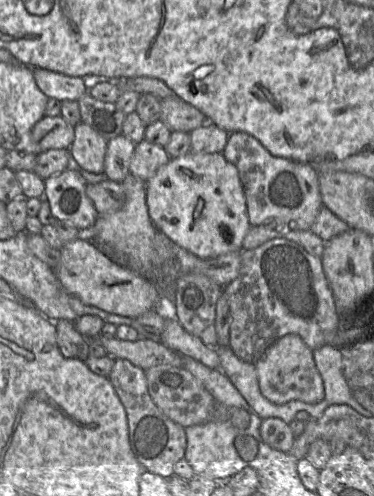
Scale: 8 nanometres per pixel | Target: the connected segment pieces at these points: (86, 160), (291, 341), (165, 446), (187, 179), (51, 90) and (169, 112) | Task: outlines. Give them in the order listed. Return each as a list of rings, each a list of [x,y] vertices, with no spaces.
[[[84,122],[74,126],[75,137],[69,148],[72,166],[88,172],[104,172],[107,140]]]
[[[287,334],[276,340],[259,357],[255,366],[260,391],[273,404],[283,405],[291,400],[316,404],[324,398],[323,380],[315,365],[313,350],[297,334]]]
[[[114,359],[108,377],[127,415],[129,443],[133,454],[145,471],[163,478],[174,475],[175,464],[184,457],[186,449],[185,428],[162,413],[150,397],[145,371],[126,359]]]
[[[189,152],[183,156],[171,158],[167,164],[158,169],[158,171],[152,178],[146,181],[146,203],[148,207],[149,217],[151,218],[157,230],[163,232],[168,238],[170,238],[181,248],[192,253],[193,255],[196,255],[201,259],[214,258],[229,252],[244,250],[243,240],[251,227],[247,212],[246,198],[237,167],[231,162],[227,161],[223,153]]]
[[[43,68],[32,69],[39,89],[49,98],[59,101],[79,100],[89,91],[88,81]]]
[[[179,97],[162,99],[160,109],[159,120],[166,124],[171,131],[190,133],[208,121],[200,110]]]

